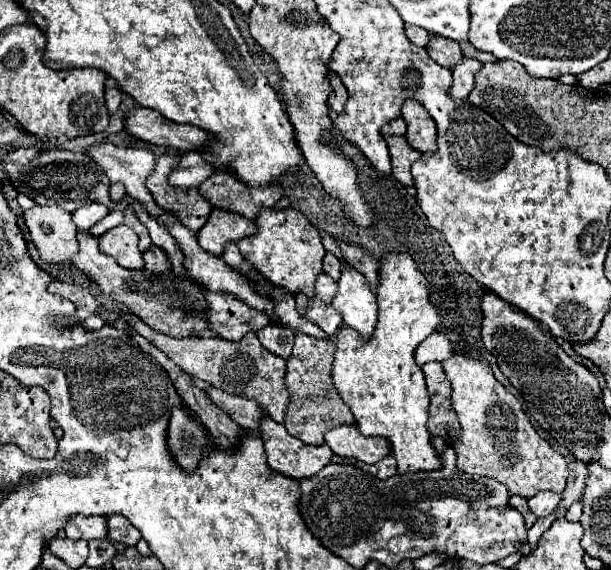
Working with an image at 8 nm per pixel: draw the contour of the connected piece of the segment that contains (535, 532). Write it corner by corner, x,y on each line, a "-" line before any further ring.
553,514
546,517
545,520
541,520
541,518
539,518
535,524
527,531
528,543
530,544
532,550
536,548
542,534
549,529
554,520
556,520
556,517

